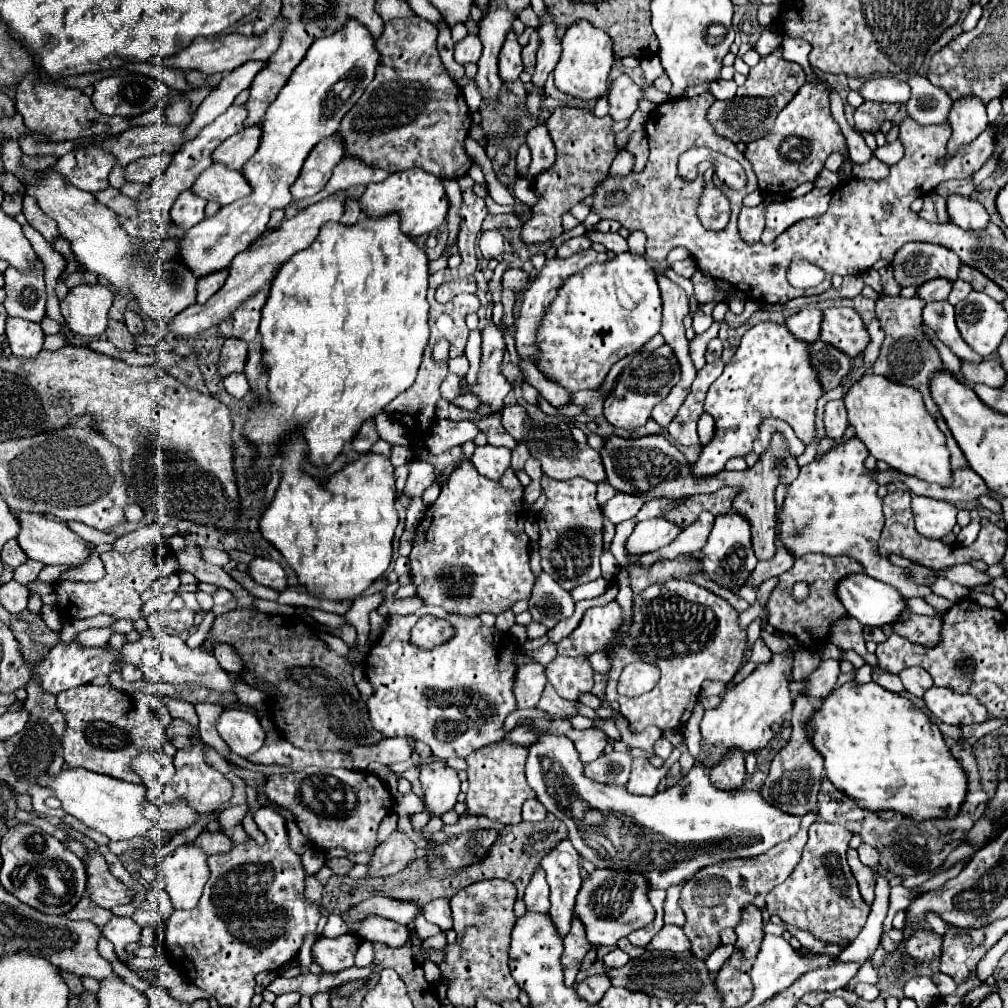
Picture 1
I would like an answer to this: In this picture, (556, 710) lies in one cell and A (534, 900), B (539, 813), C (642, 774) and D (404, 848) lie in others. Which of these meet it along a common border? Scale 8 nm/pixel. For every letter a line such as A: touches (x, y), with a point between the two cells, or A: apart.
A: apart
B: apart
C: apart
D: apart

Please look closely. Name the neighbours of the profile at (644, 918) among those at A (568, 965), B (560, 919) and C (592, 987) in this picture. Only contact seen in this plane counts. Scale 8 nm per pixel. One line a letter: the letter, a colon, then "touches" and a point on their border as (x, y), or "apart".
A: touches (584, 931)
B: touches (575, 898)
C: apart

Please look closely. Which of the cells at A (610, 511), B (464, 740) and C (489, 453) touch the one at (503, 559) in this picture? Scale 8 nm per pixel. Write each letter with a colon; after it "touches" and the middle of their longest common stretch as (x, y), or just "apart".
A: apart
B: touches (449, 611)
C: touches (486, 476)

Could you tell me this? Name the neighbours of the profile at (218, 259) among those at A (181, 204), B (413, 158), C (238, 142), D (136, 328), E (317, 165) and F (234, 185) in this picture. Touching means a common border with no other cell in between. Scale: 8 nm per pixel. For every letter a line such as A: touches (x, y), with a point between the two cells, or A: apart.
A: touches (196, 224)
B: touches (364, 90)
C: touches (257, 147)
D: apart
E: touches (304, 162)
F: touches (244, 196)

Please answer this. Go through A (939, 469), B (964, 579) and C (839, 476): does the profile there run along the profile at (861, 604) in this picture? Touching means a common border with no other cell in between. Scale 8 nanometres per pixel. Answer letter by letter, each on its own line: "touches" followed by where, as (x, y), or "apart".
A: apart
B: apart
C: touches (886, 583)

